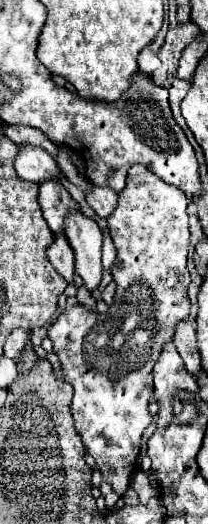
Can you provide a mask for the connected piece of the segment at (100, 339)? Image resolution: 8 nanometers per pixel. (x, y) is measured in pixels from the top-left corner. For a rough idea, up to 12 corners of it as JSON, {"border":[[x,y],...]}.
{"border":[[133,165],[107,217],[107,315],[47,329],[113,507],[189,315],[187,205]]}

